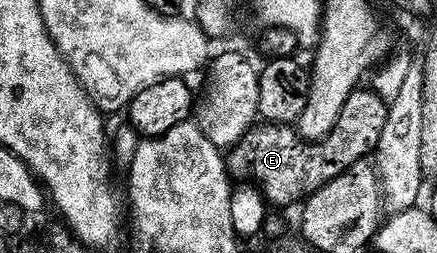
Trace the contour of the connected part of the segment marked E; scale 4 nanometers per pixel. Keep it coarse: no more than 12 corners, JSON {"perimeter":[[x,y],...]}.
{"perimeter":[[293,55],[261,65],[258,116],[227,173],[299,203],[371,155],[387,103],[350,92],[325,139],[291,126],[310,93]]}

